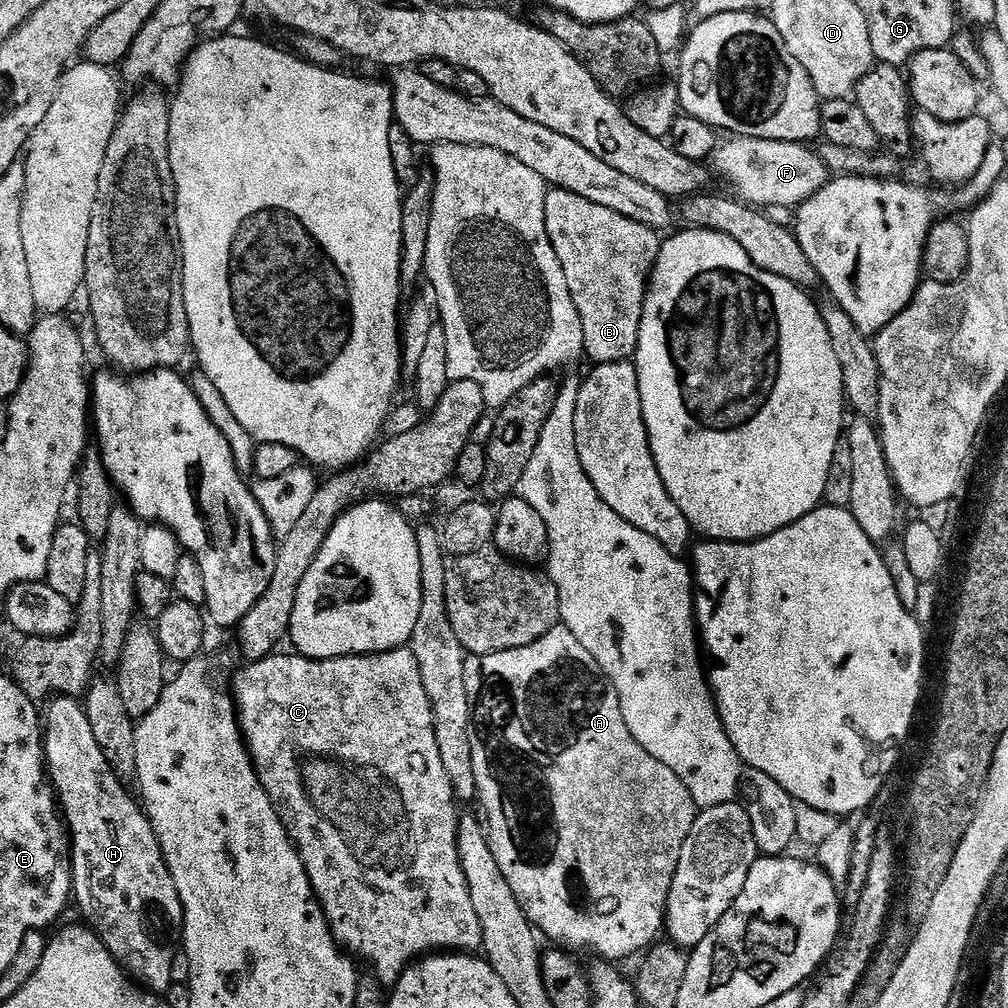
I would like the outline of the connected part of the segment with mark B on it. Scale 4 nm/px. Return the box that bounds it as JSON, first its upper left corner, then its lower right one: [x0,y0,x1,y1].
[546,187,662,365]

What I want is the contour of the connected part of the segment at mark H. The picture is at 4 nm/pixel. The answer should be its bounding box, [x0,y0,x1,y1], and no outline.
[43,695,184,994]

